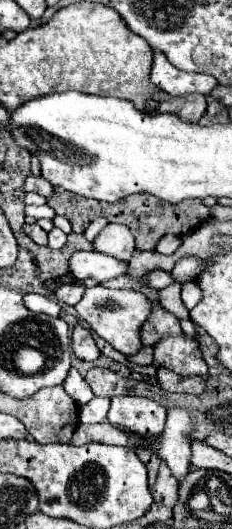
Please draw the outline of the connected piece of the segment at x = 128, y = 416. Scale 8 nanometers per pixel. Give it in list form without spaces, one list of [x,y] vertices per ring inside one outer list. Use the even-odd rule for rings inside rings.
[[[116,396],[112,398],[108,422],[122,430],[150,438],[164,430],[166,408],[150,398]]]

